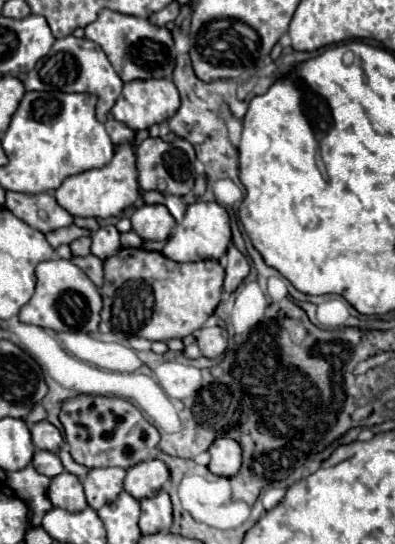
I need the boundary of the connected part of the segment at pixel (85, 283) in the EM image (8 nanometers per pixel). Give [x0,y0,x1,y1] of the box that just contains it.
[20,259,102,333]

